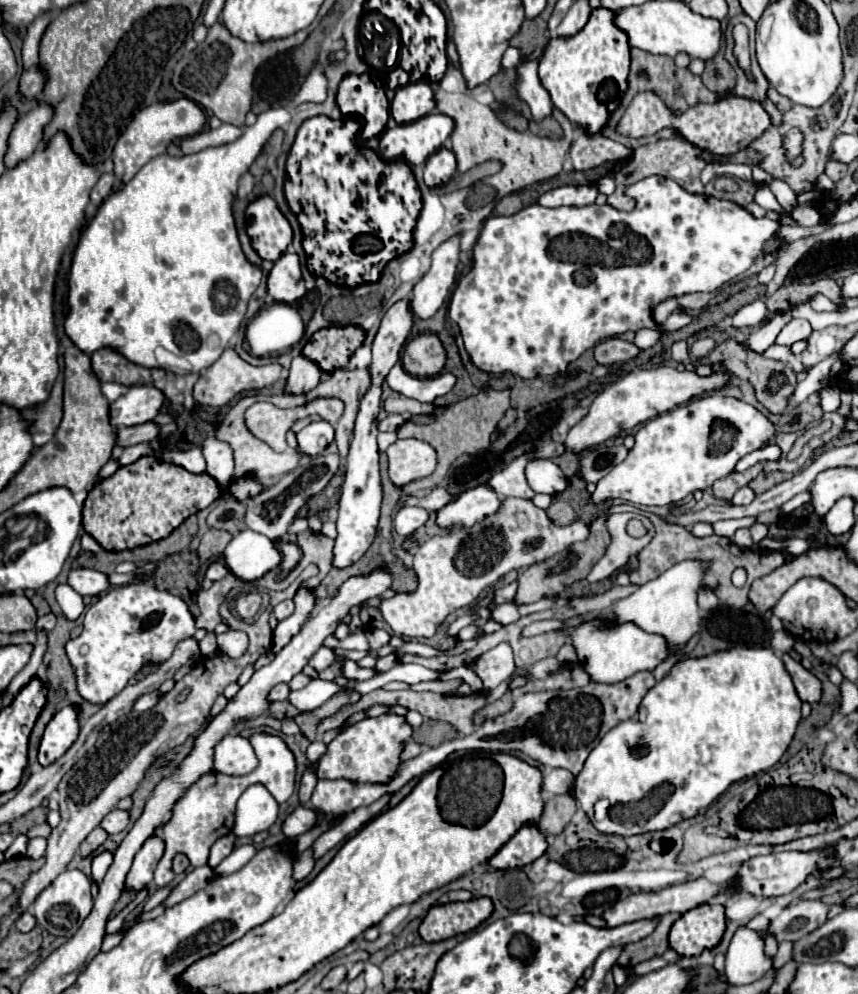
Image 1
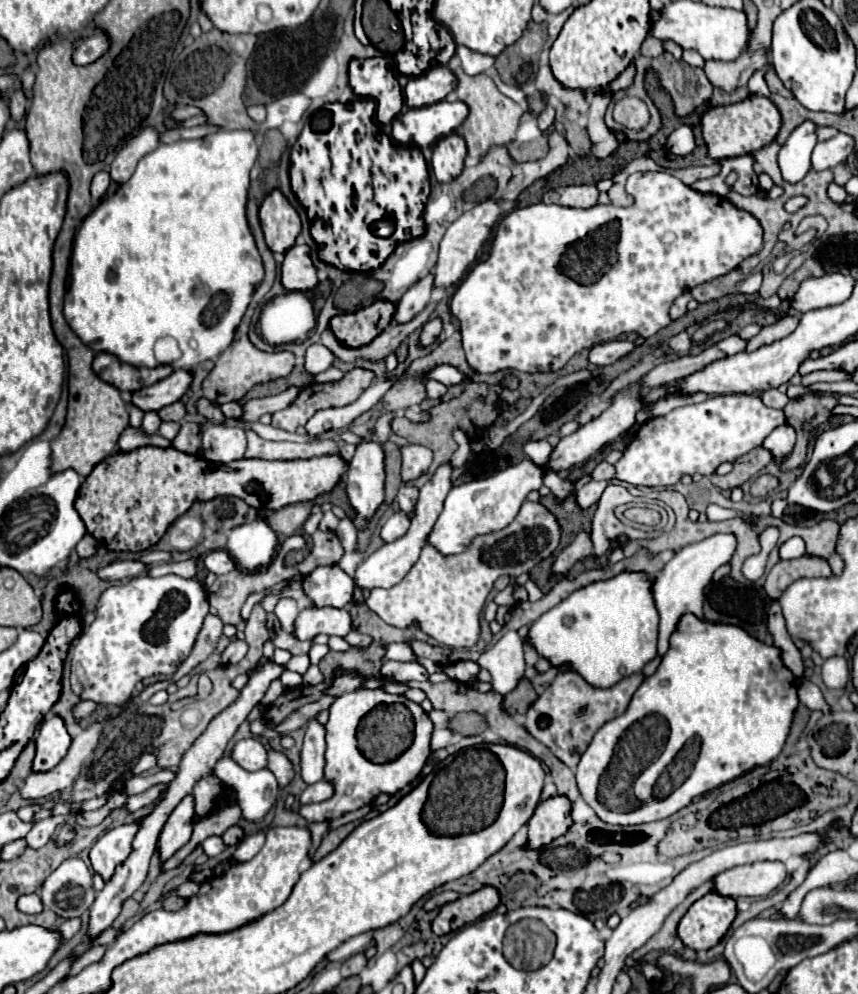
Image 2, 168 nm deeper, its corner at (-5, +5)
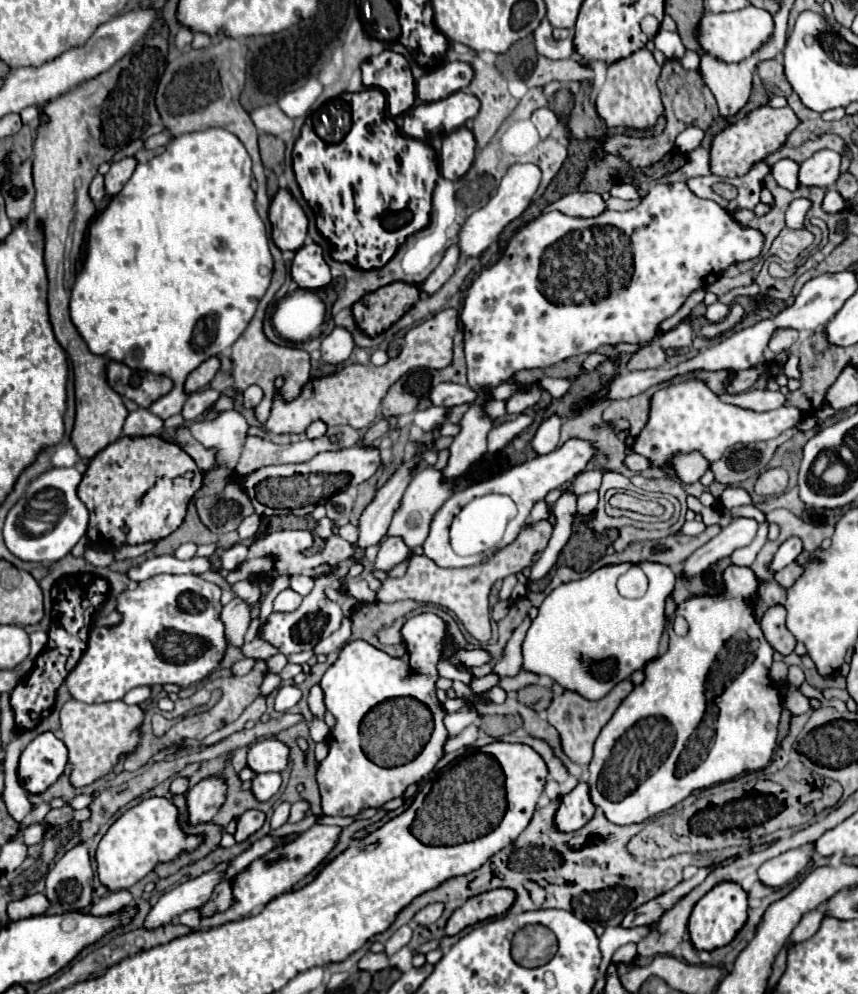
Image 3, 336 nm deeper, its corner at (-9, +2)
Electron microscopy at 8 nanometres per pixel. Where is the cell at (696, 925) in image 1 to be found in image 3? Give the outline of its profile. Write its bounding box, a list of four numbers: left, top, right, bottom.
[688,882,748,950]

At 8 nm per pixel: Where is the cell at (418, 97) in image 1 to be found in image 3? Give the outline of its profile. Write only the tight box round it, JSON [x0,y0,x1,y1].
[418,62,474,102]

